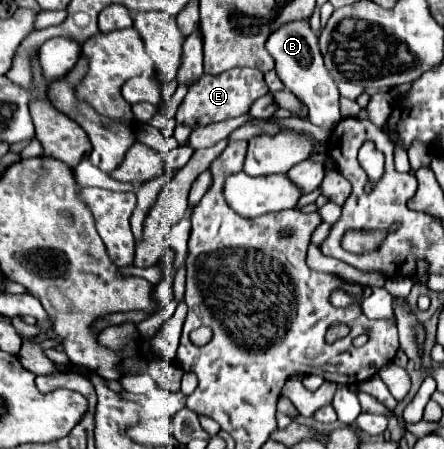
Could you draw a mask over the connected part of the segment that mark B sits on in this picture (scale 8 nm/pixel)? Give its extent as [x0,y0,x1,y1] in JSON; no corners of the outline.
[266,20,340,130]

